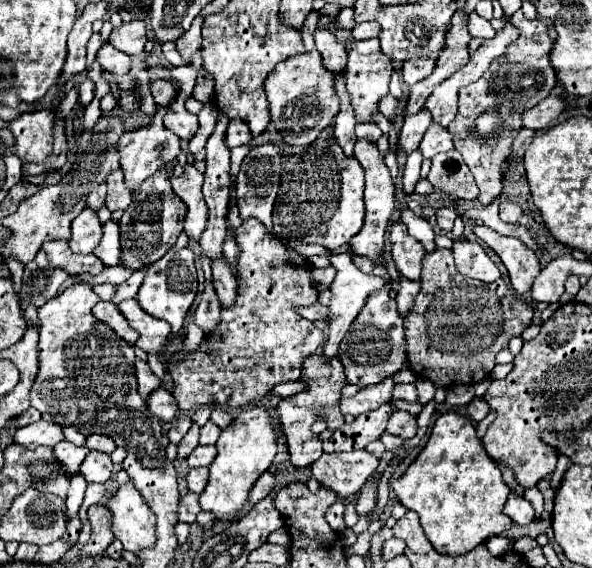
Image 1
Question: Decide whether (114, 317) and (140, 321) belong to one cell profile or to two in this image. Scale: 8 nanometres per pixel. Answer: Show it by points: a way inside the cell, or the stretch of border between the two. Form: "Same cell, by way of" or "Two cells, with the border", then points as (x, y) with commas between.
Two cells, with the border (118, 304), (121, 313), (125, 315), (129, 325), (139, 333), (139, 338), (135, 341), (134, 345)

